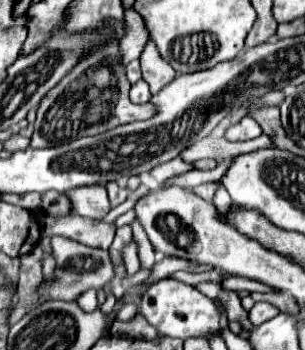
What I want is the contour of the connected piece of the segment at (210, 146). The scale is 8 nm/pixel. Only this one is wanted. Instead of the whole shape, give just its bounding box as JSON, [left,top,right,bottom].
[180,135,272,163]

